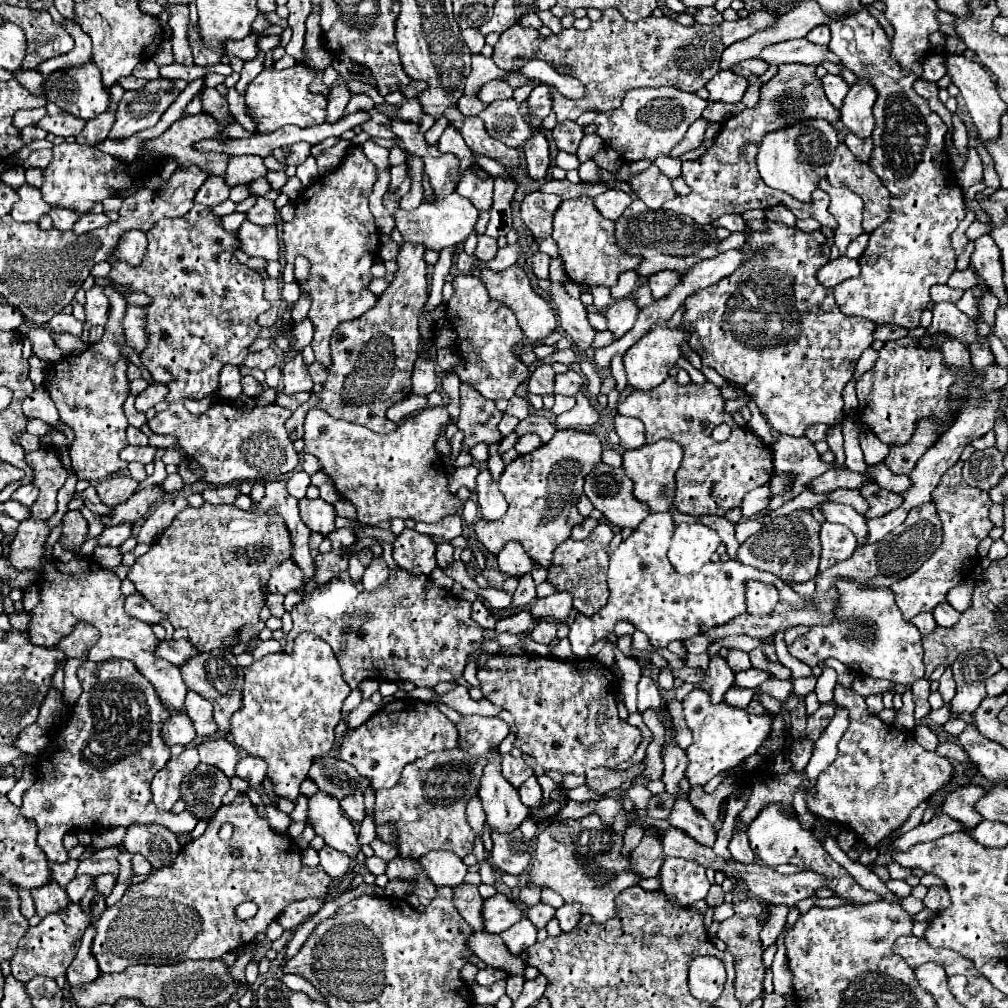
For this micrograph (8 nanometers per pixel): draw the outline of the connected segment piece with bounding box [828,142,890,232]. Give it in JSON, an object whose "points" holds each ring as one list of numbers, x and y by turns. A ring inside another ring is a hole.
{"points":[[844,142,838,144,834,158,828,166,828,182,832,186,850,188,864,200,864,232,872,232,882,222,886,222,890,214,890,192,870,170,868,162,860,162,858,158,854,158]]}

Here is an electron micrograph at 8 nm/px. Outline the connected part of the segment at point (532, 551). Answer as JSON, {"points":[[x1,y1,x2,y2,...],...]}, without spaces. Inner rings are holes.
{"points":[[560,430,548,444,506,464,498,482,508,500,508,510,498,522,484,522,484,518,474,522,478,542,482,542,488,552,498,554,506,542,514,540,530,554,536,566,548,568,556,546,570,538,576,524,584,522,584,516,576,510,576,502,584,492,584,478,600,462,600,454,602,446,594,434]]}

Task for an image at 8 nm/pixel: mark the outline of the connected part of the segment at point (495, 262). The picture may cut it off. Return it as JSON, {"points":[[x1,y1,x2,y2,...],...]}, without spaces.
{"points":[[516,242,500,248,492,260,488,262,478,260,478,262,482,262,482,269,489,268,493,271,502,271,517,262,520,256,520,248,520,244]]}

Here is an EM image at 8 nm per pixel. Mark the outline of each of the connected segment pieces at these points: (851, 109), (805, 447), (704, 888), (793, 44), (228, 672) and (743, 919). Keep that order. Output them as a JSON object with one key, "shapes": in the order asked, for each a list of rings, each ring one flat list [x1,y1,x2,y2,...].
{"shapes":[[[858,78,844,98,840,120,850,132,858,134,860,138,868,138,874,130,874,116,872,116,874,102,876,90,870,86,870,82,866,82,866,78]],[[780,434,780,436,776,436,776,440,770,448,772,448,775,472,777,474,793,472,797,478,792,486,792,492,781,493,771,499,767,515,780,508,790,498,794,498,804,491,812,492,808,488,808,480,817,478,822,472,833,469,831,464,820,460,820,454,816,452,814,444,808,438,794,438,794,436]],[[664,858,658,872,660,892,678,906,690,906,696,900,704,900,710,890,706,868,698,862,686,862,684,858]],[[806,38,800,40,786,40,780,44,766,46,762,54,758,54,760,60,764,60,770,66,780,64,814,64,818,66,828,54,826,46,818,46,808,42]],[[210,652,210,654,202,654,196,656,192,660,188,660,188,664,184,664,182,668,184,674,184,682,190,690,198,692,200,696,208,698,210,704,214,706,214,720,218,724,218,732,220,734,228,734,230,732,230,718,234,712,238,712,242,708,242,686,244,686,244,674,242,668,238,666,236,658,228,652]],[[748,898,742,902,734,902,734,916,724,920,718,926,716,936,728,946,728,952,734,956,734,970,736,970,736,978,734,978,734,988,736,988,736,998,742,1004,752,1002,754,998,758,998,762,994,762,982,764,982,764,964,762,964,762,944,760,944,760,930,762,924,758,922,758,916,764,912,764,904,756,898]]]}

